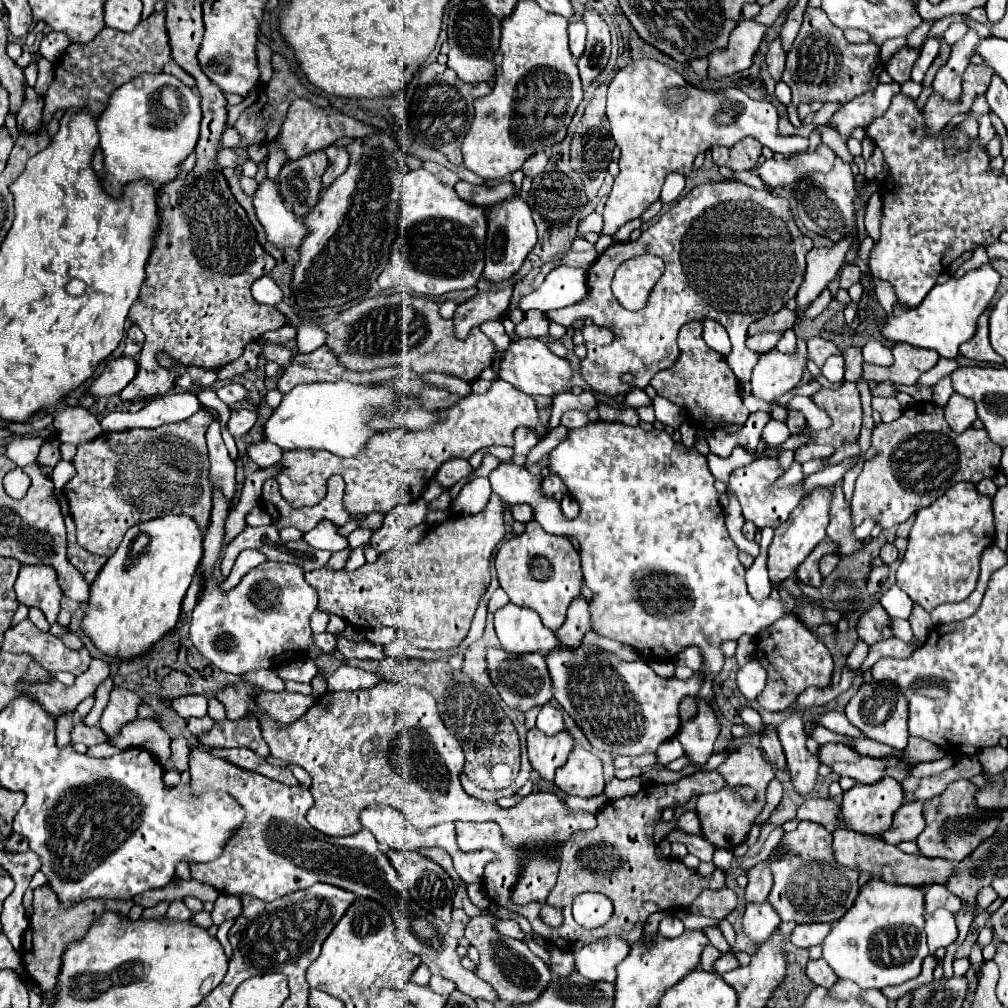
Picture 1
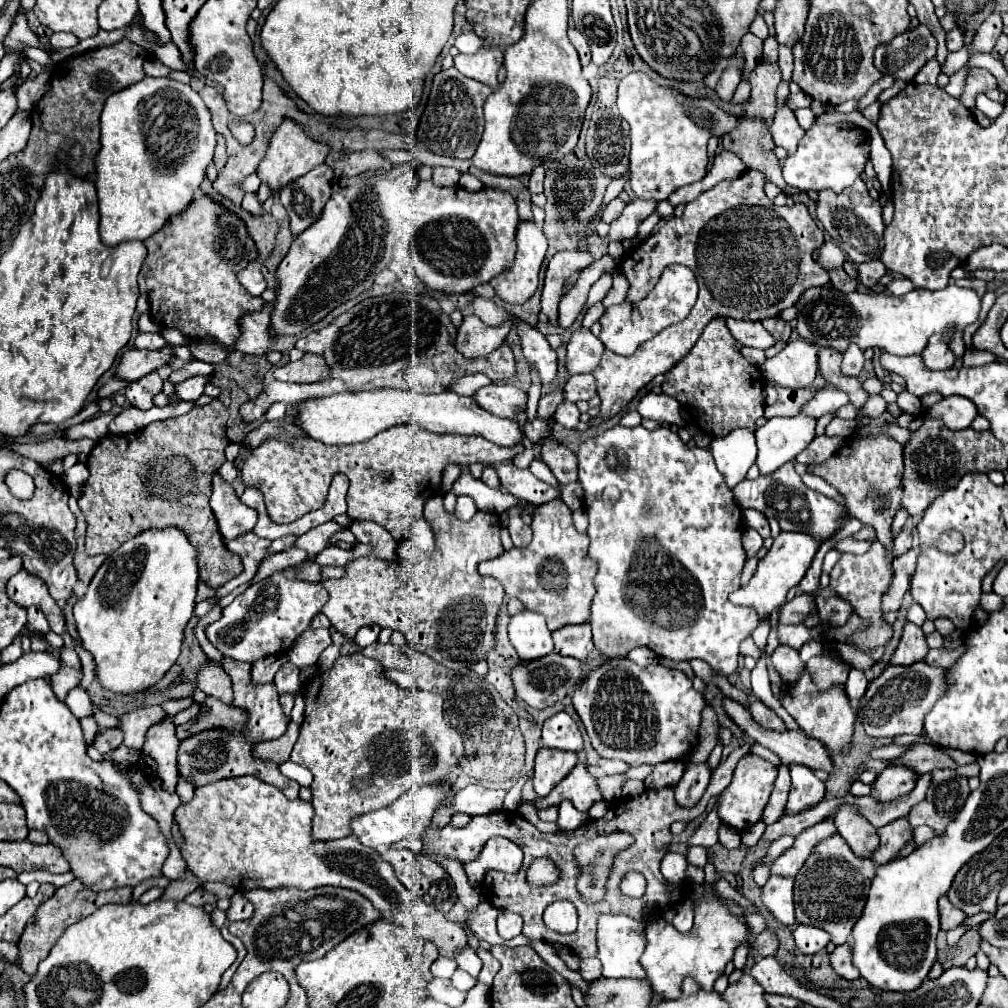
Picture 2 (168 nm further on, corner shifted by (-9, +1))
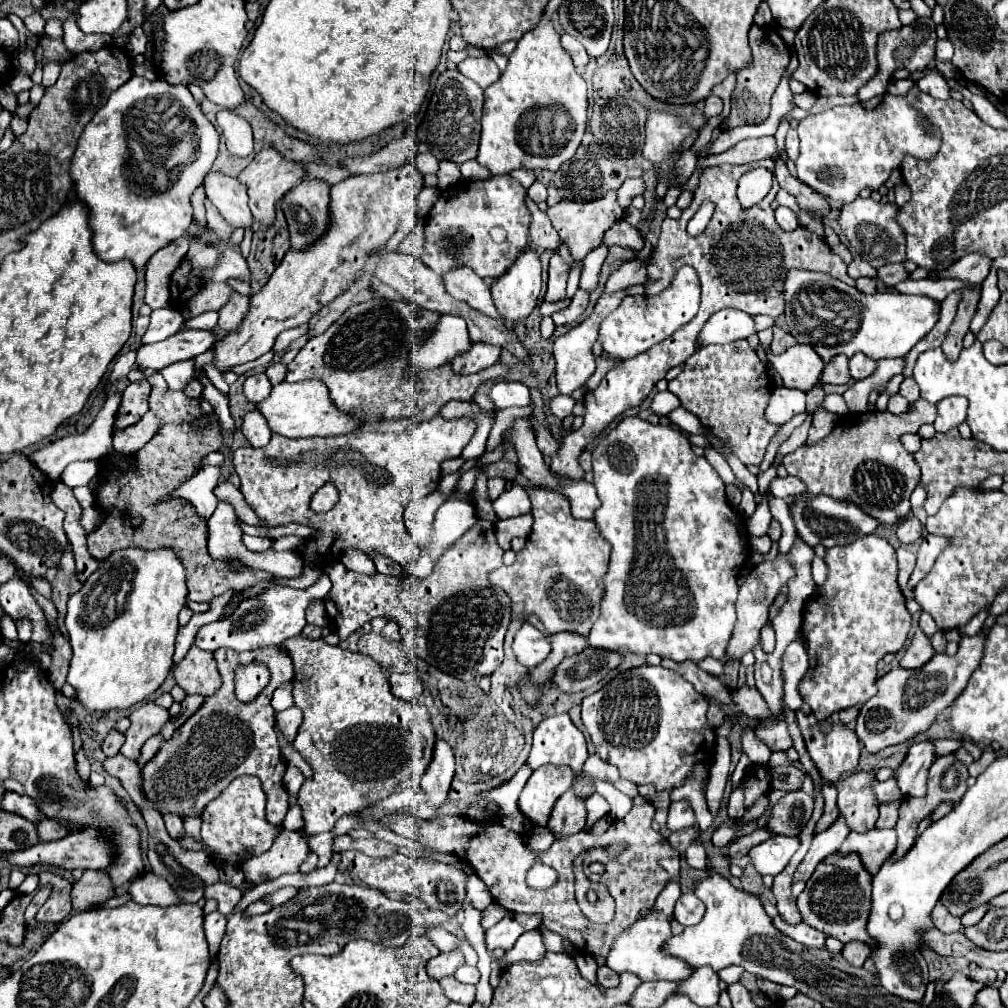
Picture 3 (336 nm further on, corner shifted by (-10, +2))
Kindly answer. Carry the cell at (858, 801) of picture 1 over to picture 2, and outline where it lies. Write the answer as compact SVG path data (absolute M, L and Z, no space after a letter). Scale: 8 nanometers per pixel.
M888 765L872 785L872 795L880 801L892 801L914 789L918 773L904 765Z

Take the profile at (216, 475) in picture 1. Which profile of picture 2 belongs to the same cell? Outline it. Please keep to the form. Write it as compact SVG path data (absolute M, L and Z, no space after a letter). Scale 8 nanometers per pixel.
M214 475L212 481L210 507L214 511L218 531L224 541L236 539L238 535L252 531L252 527L256 525L256 511L240 503L232 485L224 483L218 475Z

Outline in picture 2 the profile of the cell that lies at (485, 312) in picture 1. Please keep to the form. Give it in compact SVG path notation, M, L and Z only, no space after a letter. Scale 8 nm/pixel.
M466 315L456 335L456 349L468 359L486 357L506 341L510 325L512 323L506 321L500 327L488 327L476 315Z

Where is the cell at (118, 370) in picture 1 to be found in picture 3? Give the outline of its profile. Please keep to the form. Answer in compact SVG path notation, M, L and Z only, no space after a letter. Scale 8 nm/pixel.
M185 328L183 332L155 342L155 344L145 344L137 350L137 362L135 368L153 368L153 370L163 370L165 366L179 362L179 360L193 360L195 356L203 354L211 344L215 342L215 334L209 330L189 330Z

